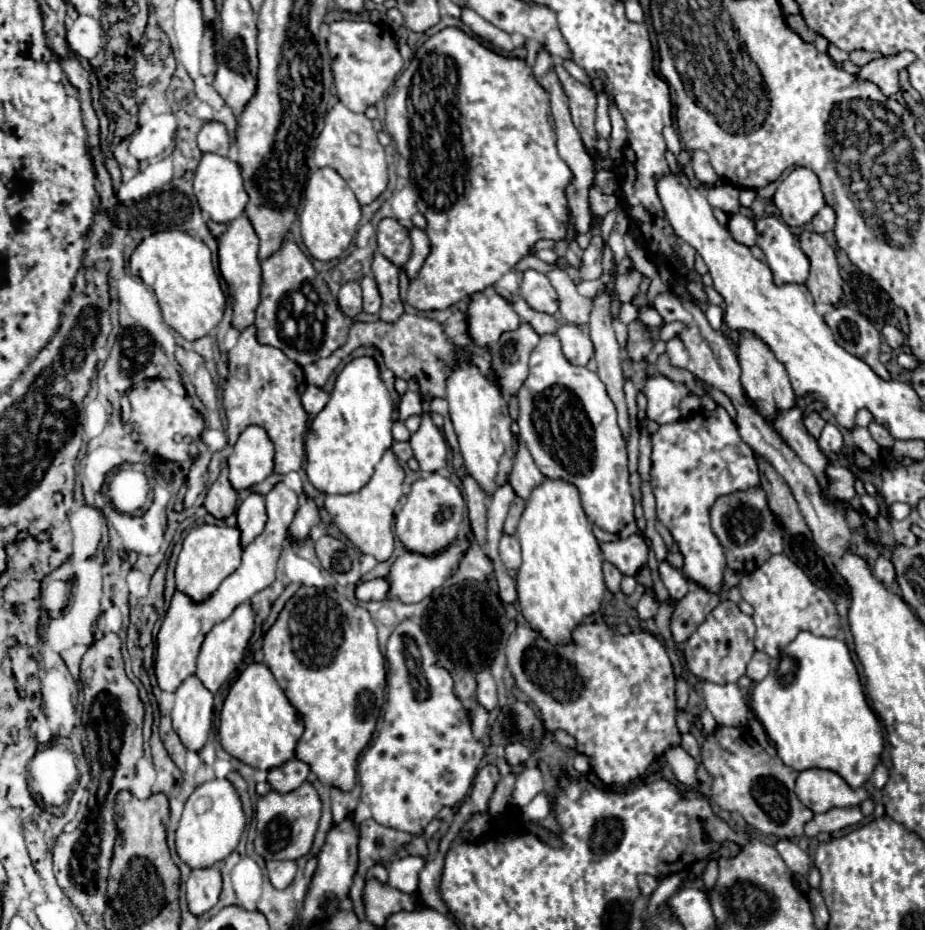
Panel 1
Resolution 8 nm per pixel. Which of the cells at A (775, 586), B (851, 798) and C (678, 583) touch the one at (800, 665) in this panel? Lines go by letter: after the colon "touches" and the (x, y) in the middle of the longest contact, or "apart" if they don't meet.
A: touches (797, 635)
B: touches (835, 772)
C: apart

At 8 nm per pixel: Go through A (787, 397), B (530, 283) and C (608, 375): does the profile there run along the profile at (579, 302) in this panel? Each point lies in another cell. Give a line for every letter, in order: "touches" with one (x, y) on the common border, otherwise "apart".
A: apart
B: touches (555, 292)
C: touches (589, 313)

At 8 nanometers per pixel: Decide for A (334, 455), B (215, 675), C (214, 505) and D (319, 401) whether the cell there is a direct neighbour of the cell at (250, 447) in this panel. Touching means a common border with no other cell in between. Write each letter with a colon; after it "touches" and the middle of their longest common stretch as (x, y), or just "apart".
A: apart
B: apart
C: touches (228, 476)
D: apart

